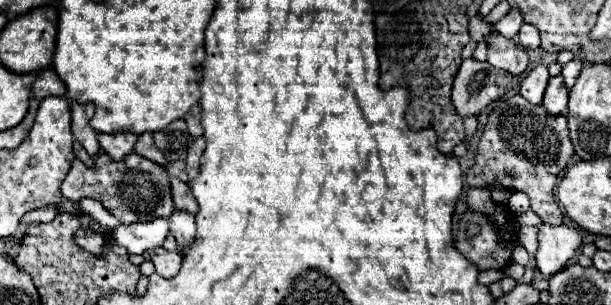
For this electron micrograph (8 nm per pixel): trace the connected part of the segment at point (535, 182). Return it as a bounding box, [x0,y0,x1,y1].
[465,94,573,224]

